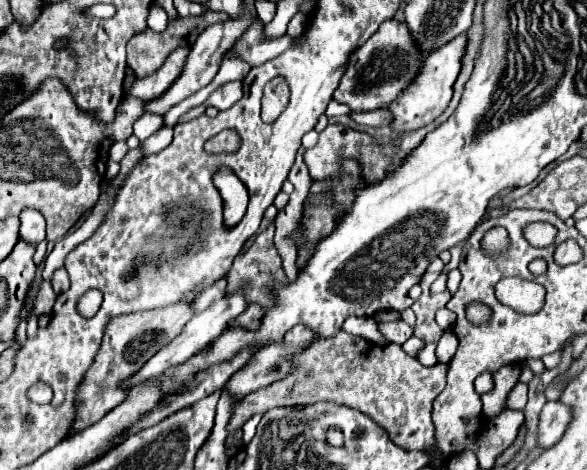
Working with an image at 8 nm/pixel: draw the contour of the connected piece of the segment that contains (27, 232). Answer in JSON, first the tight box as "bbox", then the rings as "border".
{"bbox":[20,208,46,244],"border":[[[24,208],[20,212],[20,236],[32,244],[38,244],[46,238],[46,222],[38,210]]]}

